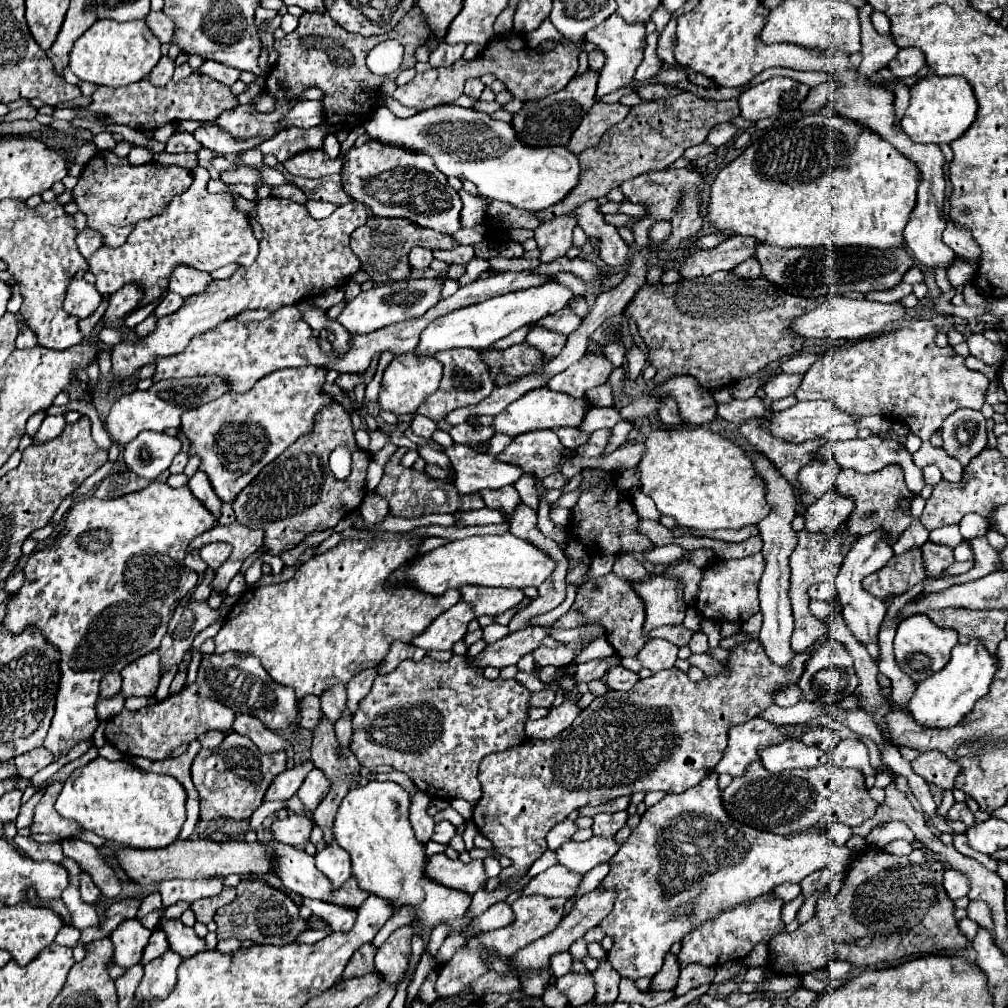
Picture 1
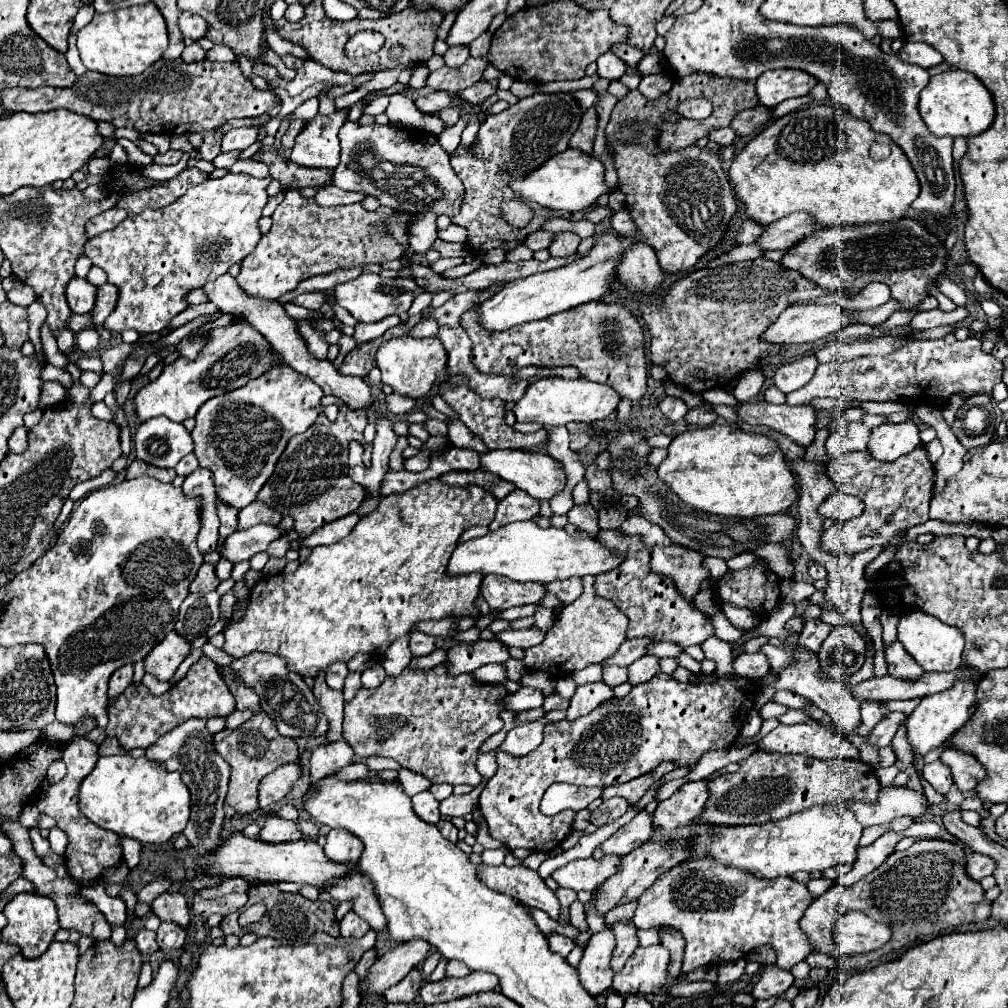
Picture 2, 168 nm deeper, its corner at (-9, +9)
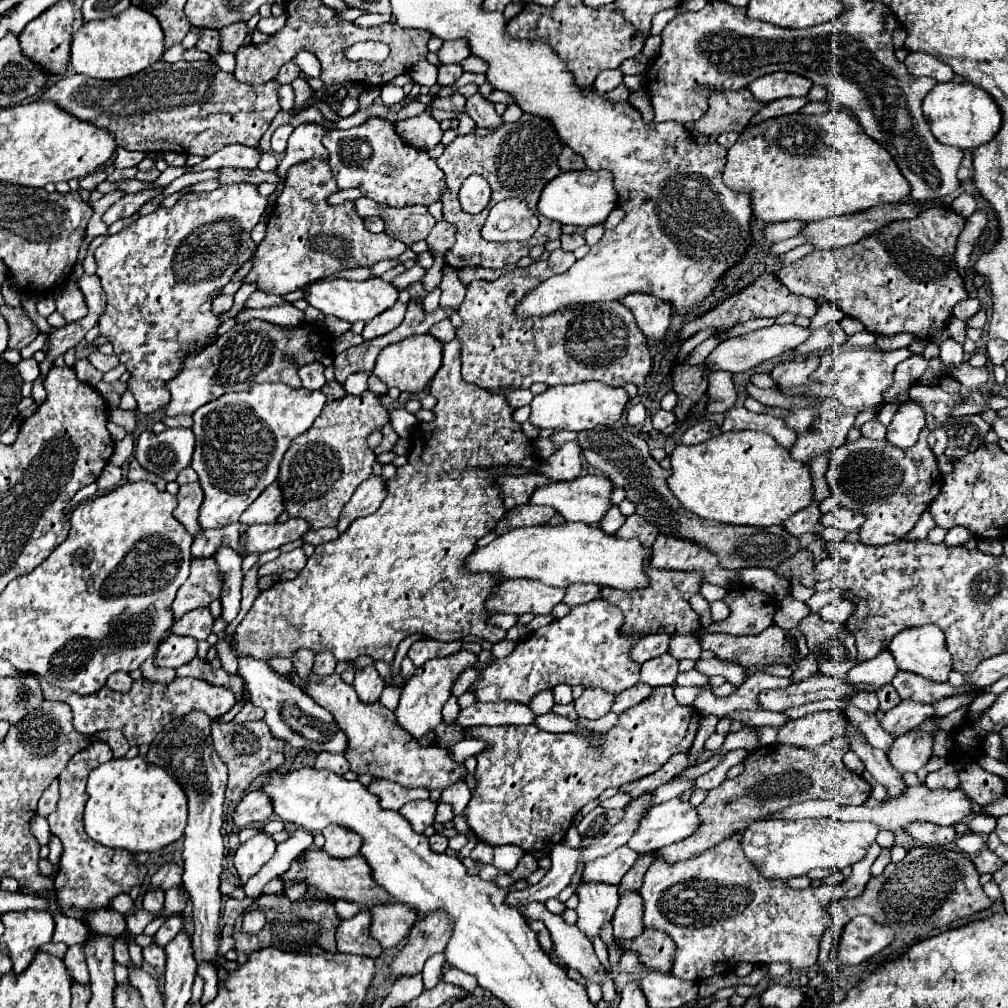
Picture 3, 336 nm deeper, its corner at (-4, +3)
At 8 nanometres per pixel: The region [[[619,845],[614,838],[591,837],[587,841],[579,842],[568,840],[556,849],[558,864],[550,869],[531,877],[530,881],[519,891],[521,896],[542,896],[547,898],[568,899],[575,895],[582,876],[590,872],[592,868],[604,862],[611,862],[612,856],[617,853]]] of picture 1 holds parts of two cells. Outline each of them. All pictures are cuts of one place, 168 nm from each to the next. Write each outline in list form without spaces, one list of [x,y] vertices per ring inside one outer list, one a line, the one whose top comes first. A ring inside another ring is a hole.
[[[591,837],[587,841],[568,840],[556,849],[558,864],[572,873],[584,876],[592,868],[604,862],[611,862],[619,845],[614,838]]]
[[[554,865],[550,869],[531,877],[530,881],[519,891],[521,896],[542,896],[547,898],[568,899],[575,895],[582,875],[572,873],[562,865]]]

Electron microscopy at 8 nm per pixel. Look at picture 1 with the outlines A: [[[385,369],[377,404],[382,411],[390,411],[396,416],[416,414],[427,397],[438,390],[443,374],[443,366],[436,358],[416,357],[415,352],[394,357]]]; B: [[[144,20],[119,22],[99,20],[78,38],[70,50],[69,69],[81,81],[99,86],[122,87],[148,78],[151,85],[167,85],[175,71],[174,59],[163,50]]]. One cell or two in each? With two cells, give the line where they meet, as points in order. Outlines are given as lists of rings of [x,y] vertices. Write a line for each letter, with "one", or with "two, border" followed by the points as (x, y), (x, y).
A: one
B: two, border (164, 52), (155, 65), (146, 77)

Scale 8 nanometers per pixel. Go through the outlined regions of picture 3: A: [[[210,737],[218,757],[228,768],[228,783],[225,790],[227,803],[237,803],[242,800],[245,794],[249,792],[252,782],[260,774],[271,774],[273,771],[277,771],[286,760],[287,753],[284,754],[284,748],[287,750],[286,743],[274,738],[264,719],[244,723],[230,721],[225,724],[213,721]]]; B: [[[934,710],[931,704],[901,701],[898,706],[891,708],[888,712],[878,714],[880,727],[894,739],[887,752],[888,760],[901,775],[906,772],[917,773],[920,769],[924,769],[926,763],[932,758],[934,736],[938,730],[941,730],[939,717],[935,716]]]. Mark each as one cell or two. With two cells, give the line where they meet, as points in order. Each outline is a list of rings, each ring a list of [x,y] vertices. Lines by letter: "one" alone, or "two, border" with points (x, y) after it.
A: one
B: two, border (934, 715), (926, 717), (913, 728), (894, 739)

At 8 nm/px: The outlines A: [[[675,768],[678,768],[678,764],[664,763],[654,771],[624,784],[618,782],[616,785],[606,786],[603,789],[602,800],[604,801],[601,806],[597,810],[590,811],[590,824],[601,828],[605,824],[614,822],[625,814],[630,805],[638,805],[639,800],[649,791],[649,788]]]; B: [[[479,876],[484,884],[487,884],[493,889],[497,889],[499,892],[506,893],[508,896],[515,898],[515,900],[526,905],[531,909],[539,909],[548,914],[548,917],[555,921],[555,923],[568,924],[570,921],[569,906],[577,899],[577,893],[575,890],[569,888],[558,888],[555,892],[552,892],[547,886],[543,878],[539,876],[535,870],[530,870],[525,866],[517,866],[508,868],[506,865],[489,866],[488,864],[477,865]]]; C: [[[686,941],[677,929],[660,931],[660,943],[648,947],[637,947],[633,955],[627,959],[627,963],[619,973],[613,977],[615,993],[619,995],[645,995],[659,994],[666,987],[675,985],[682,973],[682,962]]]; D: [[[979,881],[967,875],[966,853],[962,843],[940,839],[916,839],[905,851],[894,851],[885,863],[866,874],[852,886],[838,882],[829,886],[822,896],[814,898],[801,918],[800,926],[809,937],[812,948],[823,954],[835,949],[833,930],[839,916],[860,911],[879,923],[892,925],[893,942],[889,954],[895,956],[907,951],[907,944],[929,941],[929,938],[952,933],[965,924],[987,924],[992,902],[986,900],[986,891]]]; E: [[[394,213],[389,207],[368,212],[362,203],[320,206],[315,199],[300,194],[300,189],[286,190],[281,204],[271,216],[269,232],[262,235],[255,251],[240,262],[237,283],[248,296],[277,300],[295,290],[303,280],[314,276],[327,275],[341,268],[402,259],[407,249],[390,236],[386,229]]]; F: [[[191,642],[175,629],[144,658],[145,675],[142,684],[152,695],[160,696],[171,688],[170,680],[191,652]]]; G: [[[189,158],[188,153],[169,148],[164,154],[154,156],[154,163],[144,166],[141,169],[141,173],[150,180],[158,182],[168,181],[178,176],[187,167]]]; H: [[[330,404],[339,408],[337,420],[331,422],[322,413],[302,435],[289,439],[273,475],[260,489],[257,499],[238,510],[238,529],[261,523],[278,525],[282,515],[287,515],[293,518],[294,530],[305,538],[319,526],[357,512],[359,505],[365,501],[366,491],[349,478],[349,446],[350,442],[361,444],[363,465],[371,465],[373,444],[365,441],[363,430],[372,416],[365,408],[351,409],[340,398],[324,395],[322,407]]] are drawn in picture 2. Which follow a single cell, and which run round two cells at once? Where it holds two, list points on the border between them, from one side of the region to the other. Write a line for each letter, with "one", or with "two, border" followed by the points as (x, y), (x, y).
A: two, border (604, 801), (610, 797), (620, 796), (630, 804)
B: two, border (554, 892), (554, 896), (559, 903), (560, 922)
C: two, border (659, 943), (669, 953), (667, 971), (672, 976), (678, 978)
D: one
E: one
F: two, border (145, 673), (151, 673), (157, 679), (168, 681)
G: two, border (184, 153), (177, 163), (153, 163)
H: two, border (256, 500), (260, 499), (281, 515)

